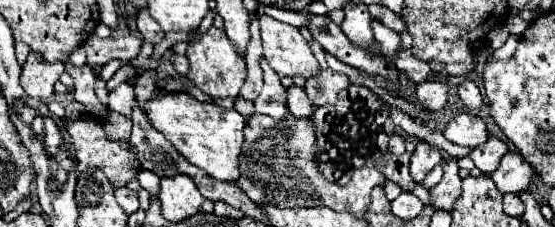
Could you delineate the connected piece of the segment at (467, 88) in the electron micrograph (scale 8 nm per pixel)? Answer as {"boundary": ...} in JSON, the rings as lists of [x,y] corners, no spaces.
{"boundary":[[[466,79],[466,81],[460,83],[458,95],[460,95],[460,99],[462,99],[462,103],[464,103],[466,107],[480,107],[480,105],[482,105],[480,89],[478,89],[478,85],[476,85],[474,81],[470,81],[470,79]]]}

